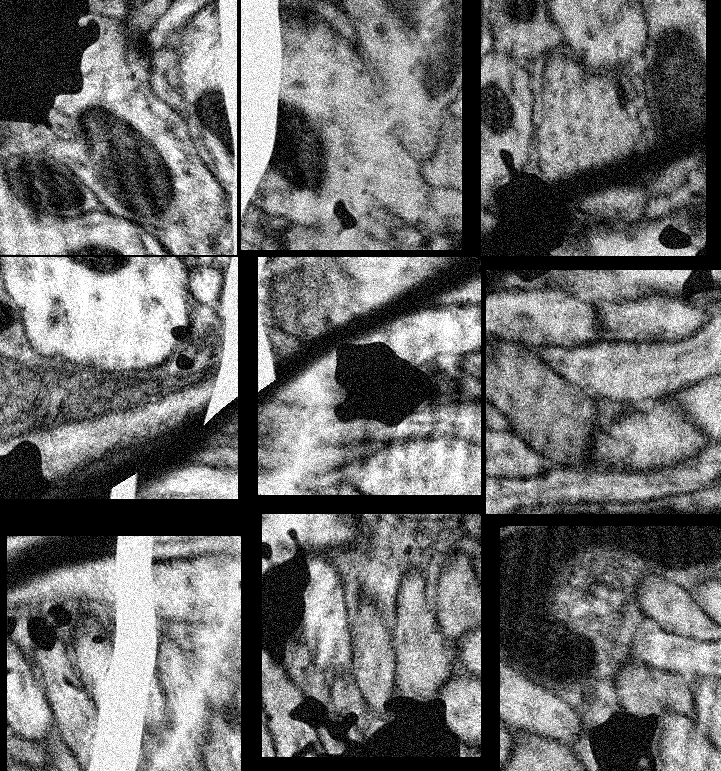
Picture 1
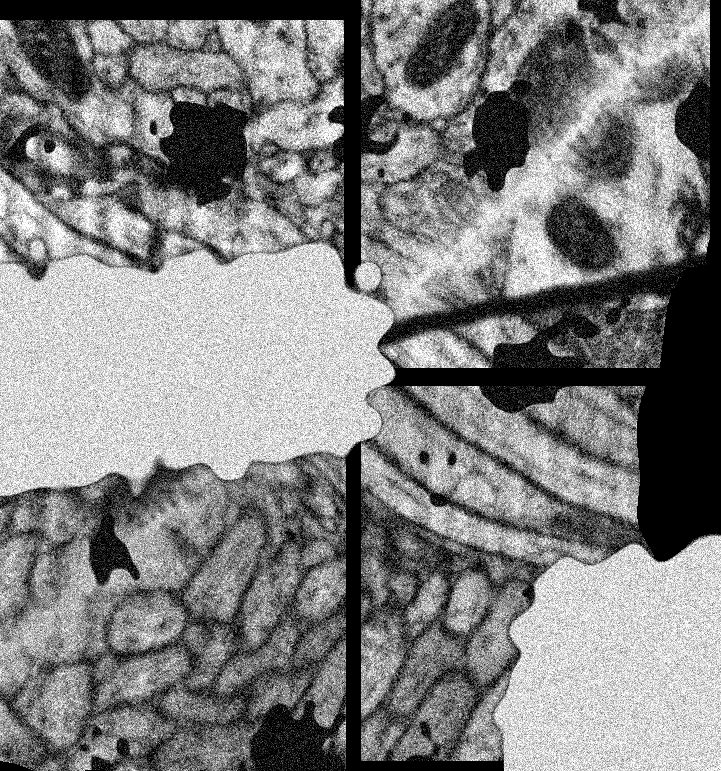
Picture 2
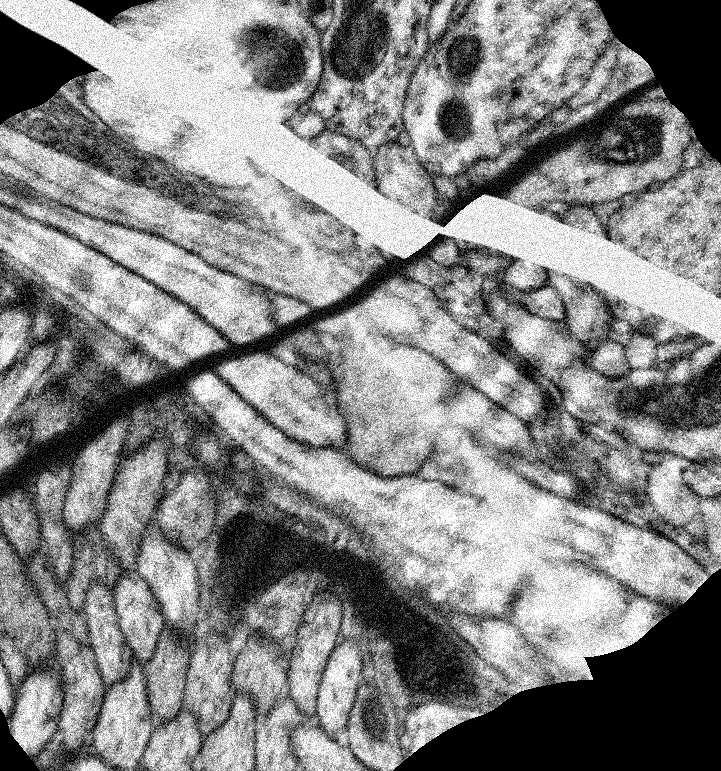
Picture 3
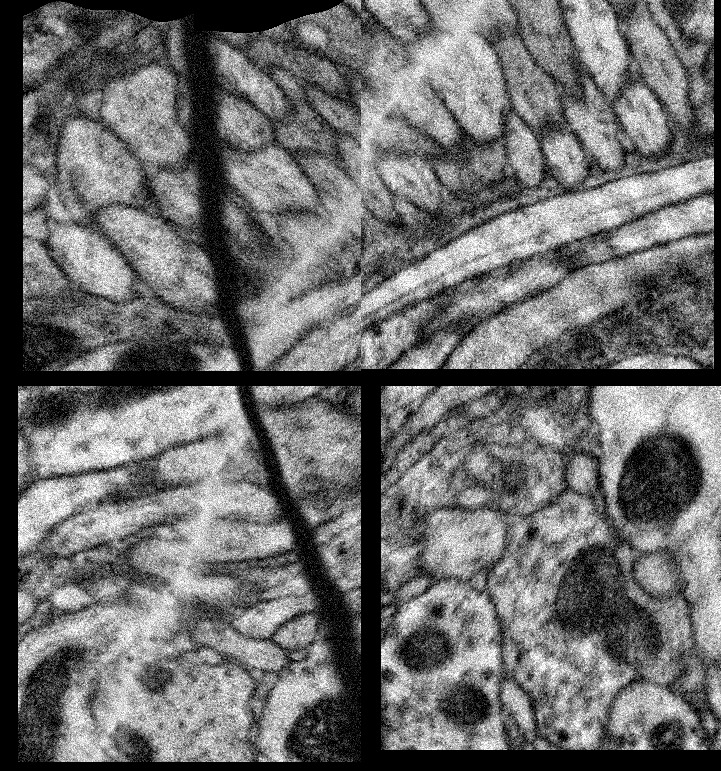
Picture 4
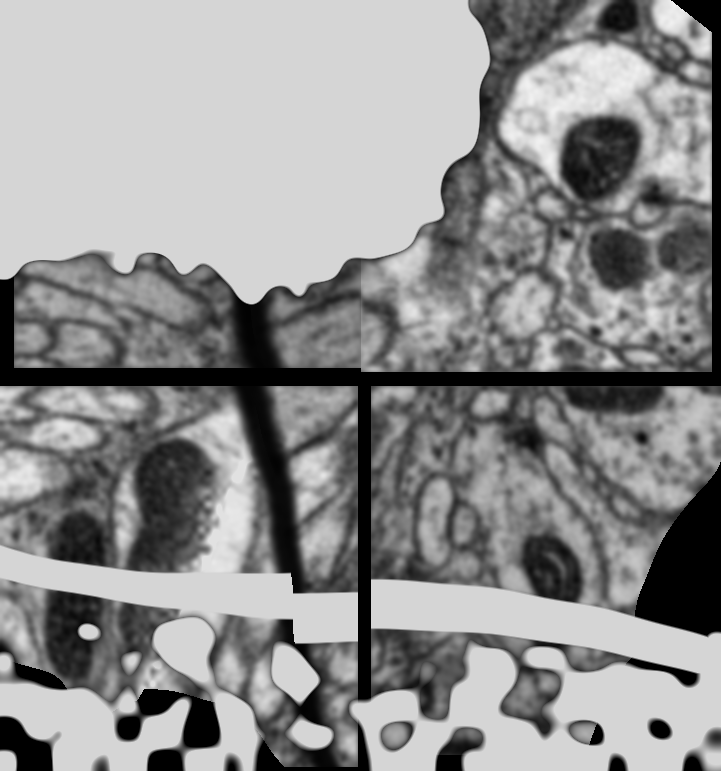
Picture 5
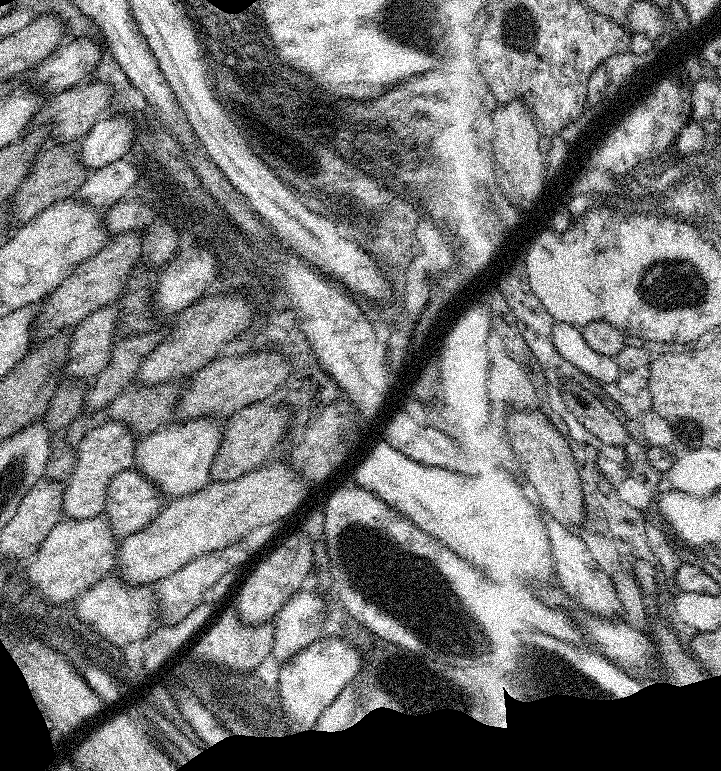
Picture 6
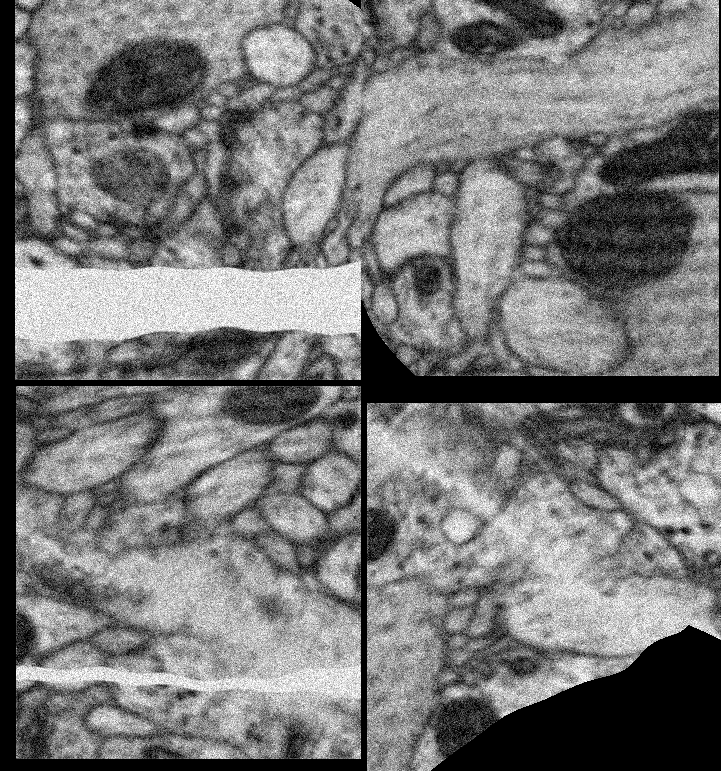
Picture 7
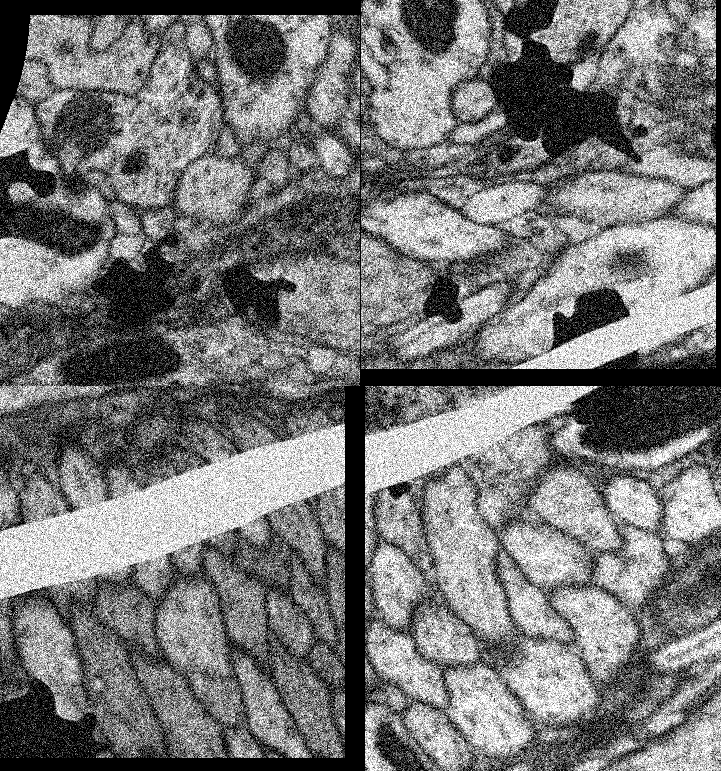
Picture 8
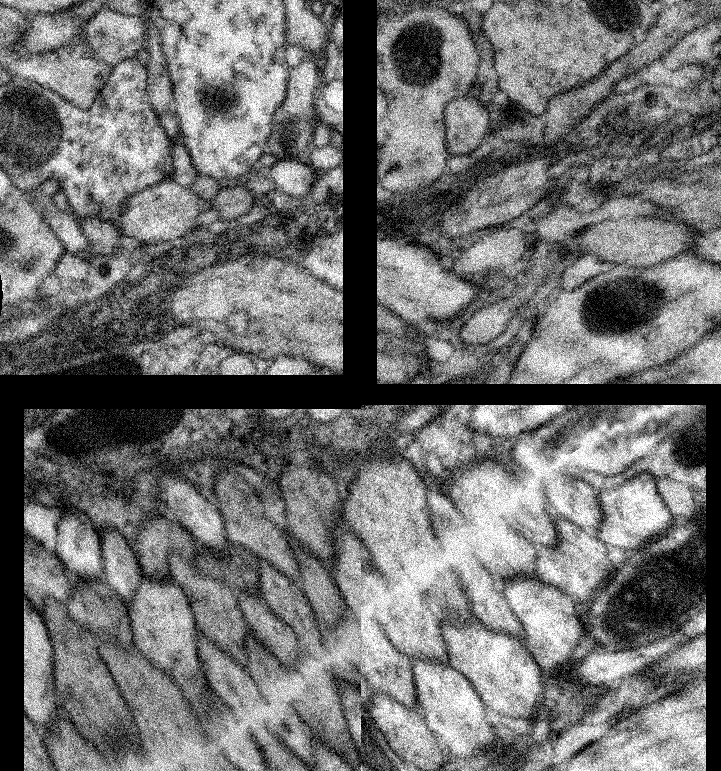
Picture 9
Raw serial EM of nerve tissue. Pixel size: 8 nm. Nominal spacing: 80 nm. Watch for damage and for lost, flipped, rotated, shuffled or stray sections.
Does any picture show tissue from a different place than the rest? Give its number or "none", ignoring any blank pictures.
7

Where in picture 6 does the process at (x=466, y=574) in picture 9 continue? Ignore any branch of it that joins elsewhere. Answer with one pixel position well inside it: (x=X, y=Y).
(x=175, y=595)

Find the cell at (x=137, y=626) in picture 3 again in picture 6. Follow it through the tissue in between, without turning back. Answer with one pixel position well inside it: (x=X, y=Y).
(x=134, y=499)

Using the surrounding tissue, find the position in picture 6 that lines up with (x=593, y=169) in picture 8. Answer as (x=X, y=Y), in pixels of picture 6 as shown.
(x=573, y=460)

